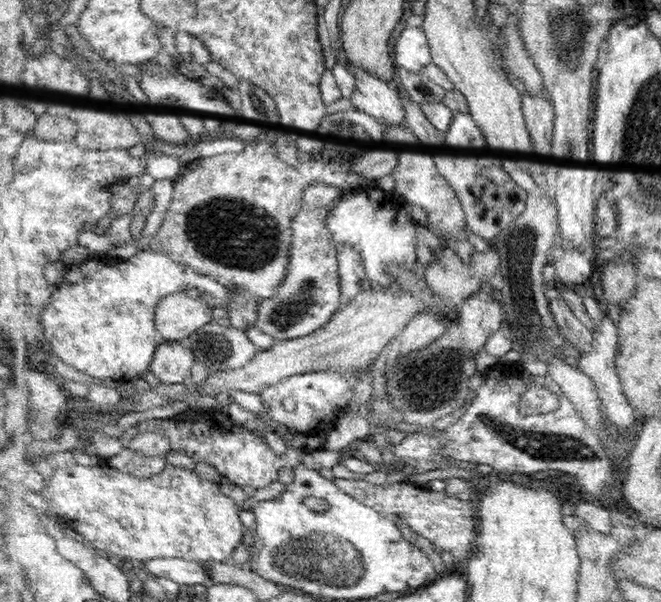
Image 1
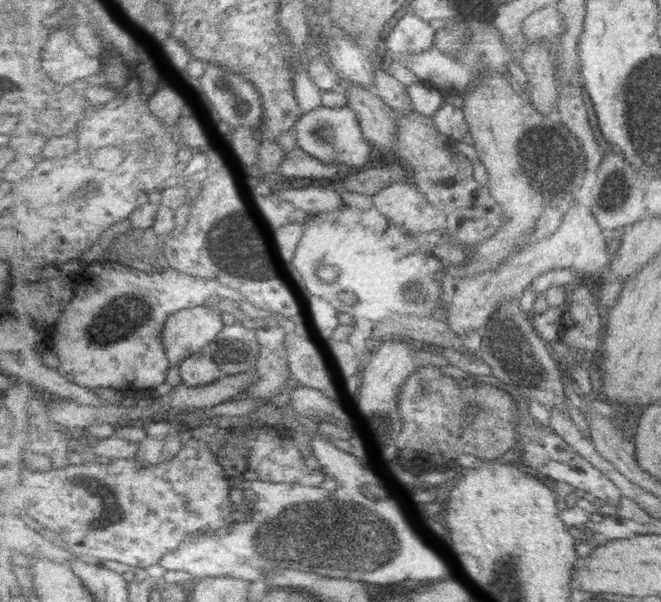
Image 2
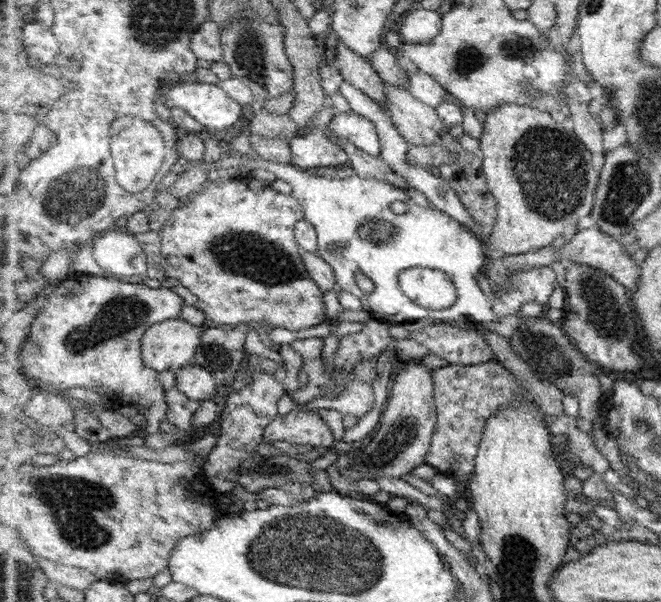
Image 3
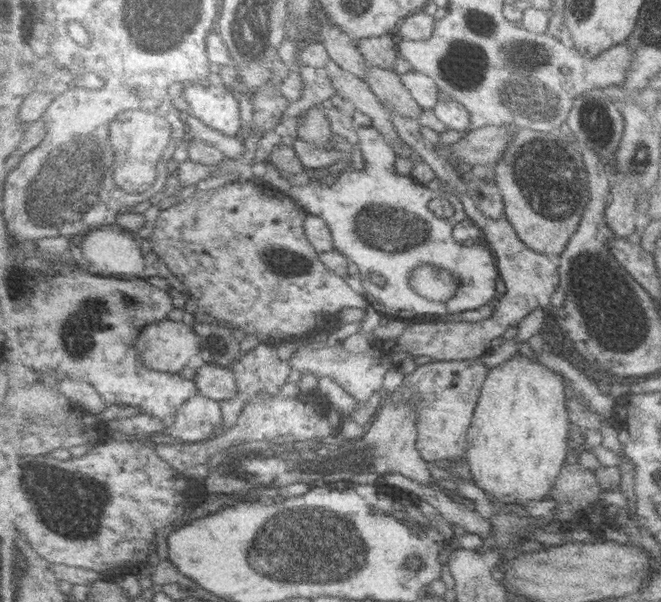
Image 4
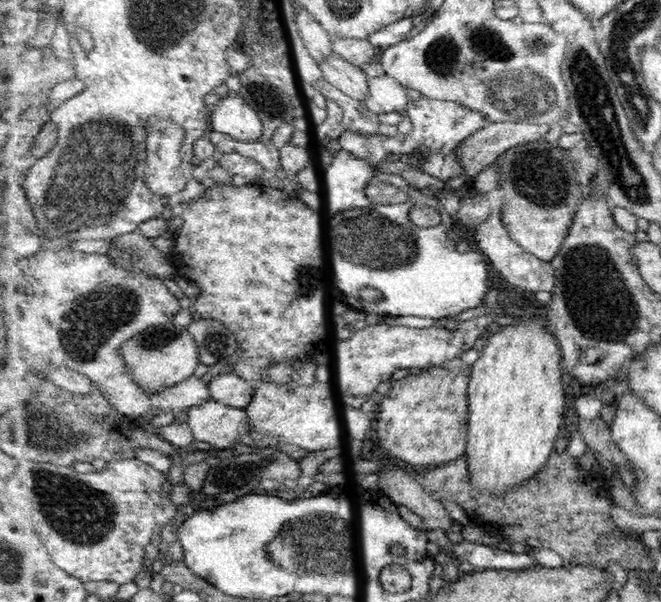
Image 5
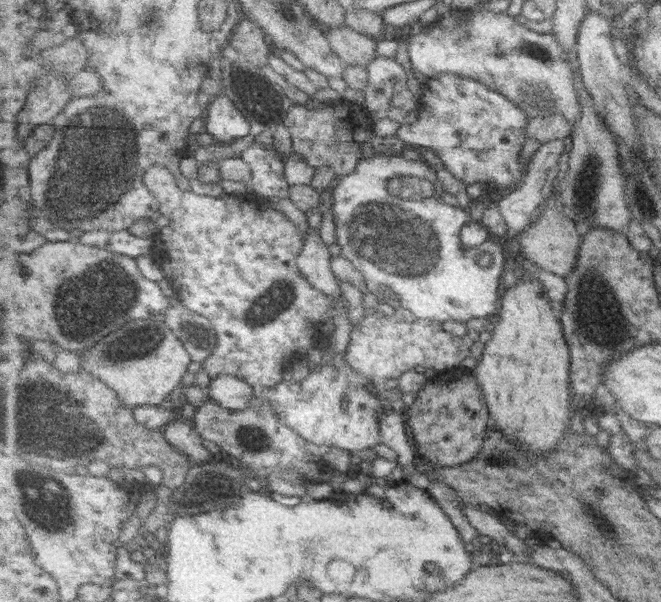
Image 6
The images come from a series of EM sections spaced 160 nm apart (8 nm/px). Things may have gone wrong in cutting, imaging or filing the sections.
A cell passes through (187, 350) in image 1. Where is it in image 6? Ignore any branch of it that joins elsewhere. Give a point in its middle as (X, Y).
(232, 393)

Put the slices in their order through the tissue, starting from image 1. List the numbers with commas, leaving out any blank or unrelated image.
1, 2, 3, 4, 5, 6

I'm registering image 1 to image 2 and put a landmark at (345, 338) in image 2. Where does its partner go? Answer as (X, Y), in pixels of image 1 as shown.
(371, 323)

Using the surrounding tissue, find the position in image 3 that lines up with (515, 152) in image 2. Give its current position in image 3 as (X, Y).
(518, 155)

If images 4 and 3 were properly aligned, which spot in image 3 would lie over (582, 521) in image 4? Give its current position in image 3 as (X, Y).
(585, 528)

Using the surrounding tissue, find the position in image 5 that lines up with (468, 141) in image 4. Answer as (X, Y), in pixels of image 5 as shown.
(448, 146)

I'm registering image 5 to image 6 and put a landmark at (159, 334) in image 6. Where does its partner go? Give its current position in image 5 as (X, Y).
(169, 338)

